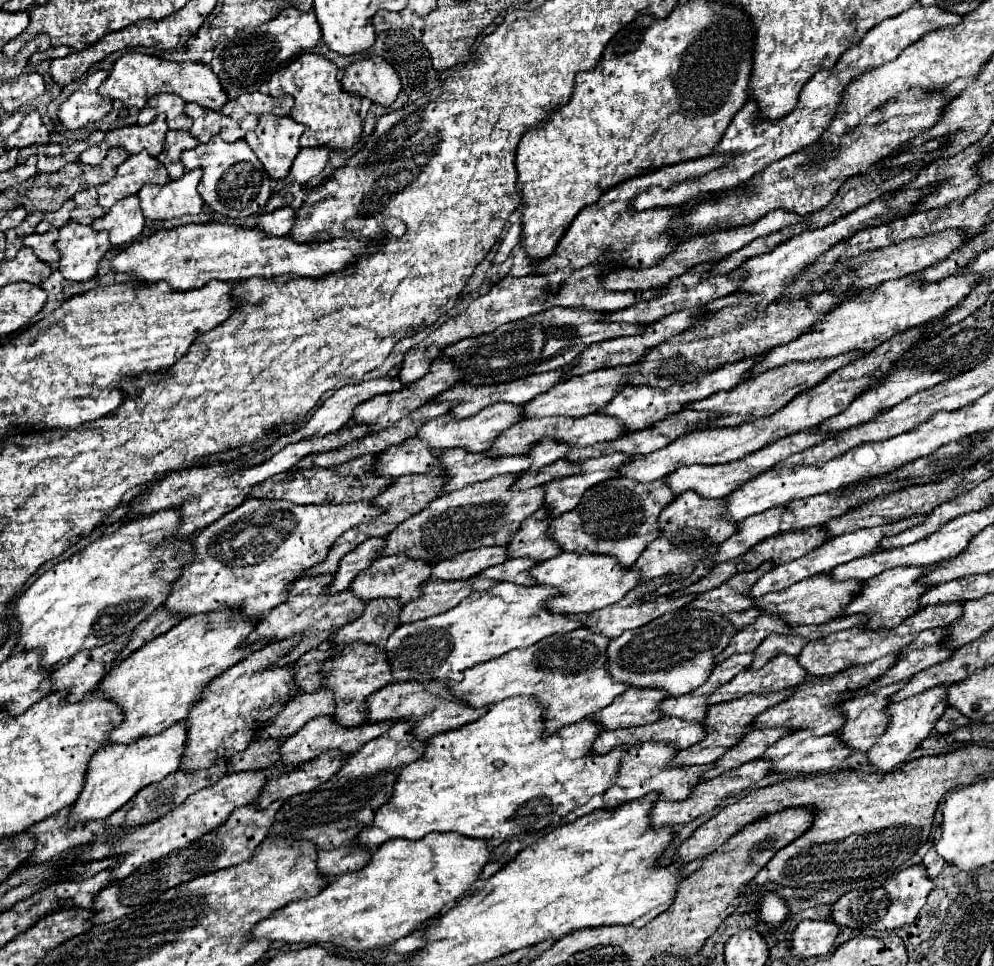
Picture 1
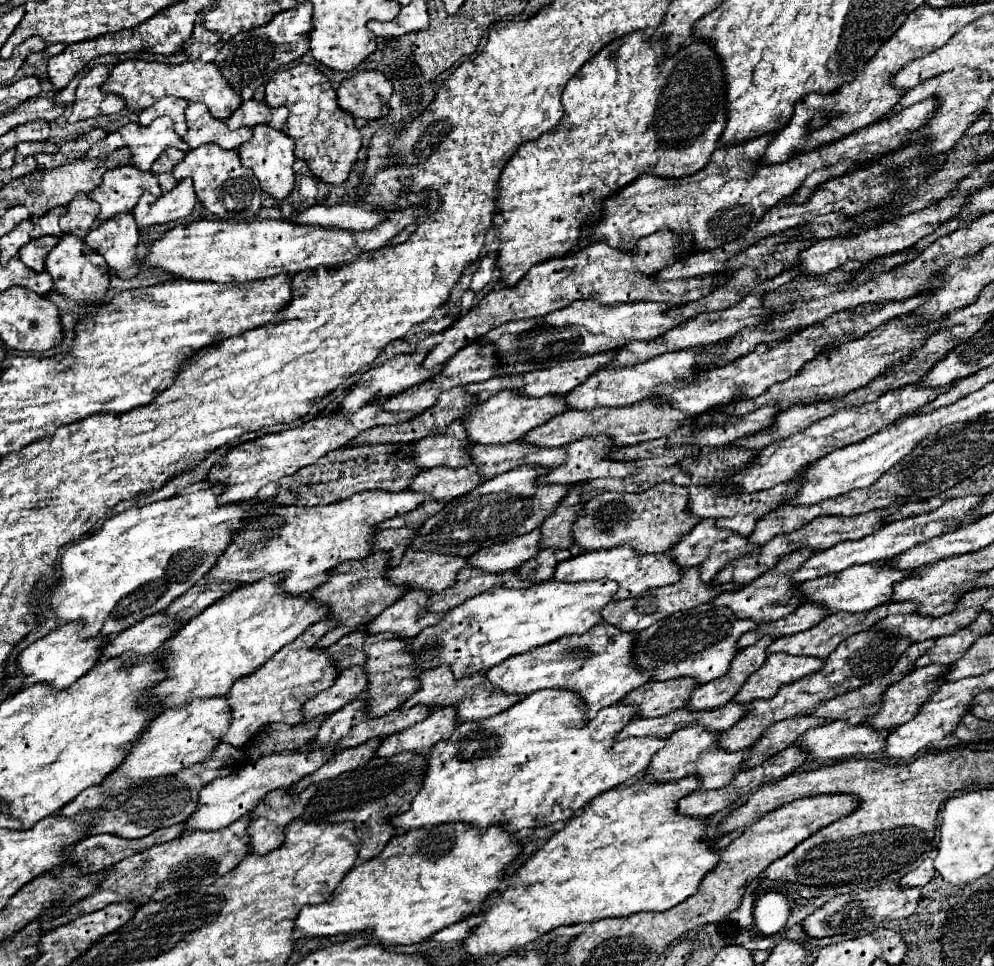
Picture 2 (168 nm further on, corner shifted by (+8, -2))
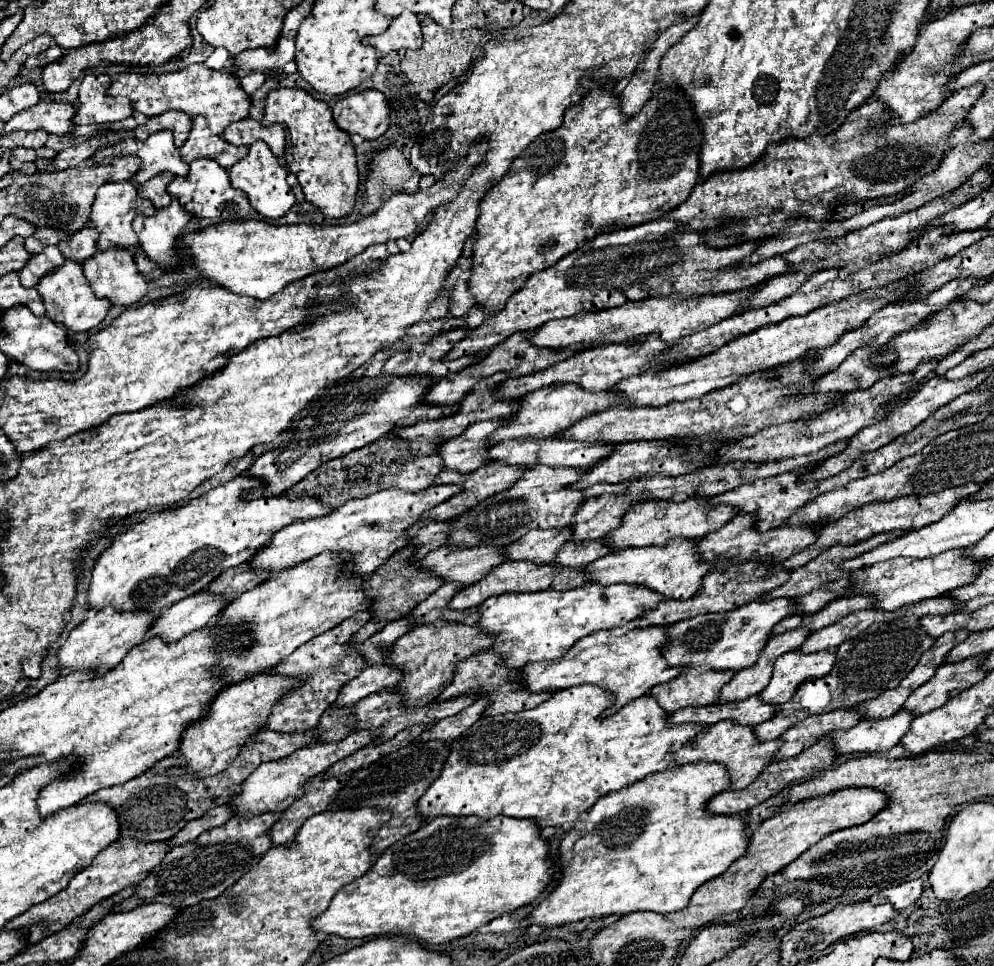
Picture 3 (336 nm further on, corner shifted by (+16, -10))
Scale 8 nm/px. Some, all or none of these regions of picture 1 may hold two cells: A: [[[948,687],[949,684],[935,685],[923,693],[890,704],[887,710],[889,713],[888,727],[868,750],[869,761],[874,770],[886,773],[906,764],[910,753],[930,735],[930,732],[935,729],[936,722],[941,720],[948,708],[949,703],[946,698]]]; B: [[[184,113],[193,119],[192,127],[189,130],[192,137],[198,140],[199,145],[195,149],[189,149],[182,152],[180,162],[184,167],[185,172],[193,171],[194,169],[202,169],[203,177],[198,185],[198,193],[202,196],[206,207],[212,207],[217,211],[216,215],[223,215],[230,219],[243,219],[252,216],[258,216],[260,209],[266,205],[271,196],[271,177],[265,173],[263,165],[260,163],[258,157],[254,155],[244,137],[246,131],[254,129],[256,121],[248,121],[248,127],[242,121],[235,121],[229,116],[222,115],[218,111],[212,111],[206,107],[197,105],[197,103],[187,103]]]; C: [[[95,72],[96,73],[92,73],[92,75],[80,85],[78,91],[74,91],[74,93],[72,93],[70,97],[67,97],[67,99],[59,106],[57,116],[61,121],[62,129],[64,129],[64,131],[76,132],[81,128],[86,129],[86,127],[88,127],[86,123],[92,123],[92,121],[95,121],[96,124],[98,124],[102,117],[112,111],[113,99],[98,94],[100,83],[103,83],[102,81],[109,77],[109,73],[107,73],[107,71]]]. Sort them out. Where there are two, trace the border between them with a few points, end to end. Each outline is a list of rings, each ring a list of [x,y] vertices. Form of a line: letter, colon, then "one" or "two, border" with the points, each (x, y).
A: one
B: two, border (243, 139), (228, 142), (214, 135), (199, 144)
C: one

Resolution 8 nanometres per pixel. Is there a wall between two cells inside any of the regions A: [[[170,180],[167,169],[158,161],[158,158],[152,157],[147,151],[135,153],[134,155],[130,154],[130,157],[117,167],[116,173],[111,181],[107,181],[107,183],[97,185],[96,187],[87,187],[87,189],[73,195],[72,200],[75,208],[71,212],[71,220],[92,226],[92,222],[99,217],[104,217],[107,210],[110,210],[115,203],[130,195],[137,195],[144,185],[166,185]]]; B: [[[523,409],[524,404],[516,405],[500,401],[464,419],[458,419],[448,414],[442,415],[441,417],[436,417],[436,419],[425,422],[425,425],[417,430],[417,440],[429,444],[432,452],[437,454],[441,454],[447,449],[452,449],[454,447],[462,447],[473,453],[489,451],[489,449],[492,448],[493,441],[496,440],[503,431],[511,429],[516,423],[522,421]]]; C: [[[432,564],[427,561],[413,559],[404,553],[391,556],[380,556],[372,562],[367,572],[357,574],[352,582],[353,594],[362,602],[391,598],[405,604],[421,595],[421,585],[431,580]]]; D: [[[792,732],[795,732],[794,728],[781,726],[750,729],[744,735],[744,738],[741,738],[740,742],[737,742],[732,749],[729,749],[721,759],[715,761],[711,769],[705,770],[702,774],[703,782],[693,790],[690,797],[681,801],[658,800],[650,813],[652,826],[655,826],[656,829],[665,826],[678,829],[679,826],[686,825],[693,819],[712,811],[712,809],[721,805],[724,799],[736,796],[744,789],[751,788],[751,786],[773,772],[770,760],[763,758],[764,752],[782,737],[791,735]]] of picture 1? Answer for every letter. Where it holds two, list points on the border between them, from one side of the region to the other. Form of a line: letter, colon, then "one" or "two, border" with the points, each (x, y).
A: two, border (96, 187), (97, 202), (106, 210)
B: one
C: one
D: two, border (762, 758), (750, 760), (735, 768), (725, 770), (717, 776), (703, 780)

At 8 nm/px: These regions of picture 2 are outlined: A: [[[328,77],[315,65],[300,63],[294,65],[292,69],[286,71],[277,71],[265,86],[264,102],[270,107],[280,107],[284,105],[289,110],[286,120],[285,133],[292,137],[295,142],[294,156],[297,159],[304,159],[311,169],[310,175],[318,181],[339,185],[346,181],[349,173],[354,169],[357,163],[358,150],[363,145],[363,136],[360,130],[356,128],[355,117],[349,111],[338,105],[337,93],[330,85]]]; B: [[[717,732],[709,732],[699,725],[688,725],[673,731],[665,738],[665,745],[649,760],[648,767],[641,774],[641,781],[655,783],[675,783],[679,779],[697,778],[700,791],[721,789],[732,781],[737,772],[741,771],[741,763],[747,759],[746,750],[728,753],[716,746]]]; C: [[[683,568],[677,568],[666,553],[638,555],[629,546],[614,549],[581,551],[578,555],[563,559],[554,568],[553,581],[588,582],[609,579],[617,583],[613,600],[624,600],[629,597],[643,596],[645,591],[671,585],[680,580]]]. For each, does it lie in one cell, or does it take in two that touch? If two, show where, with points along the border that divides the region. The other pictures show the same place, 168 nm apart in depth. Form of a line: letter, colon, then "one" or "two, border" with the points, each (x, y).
A: one
B: one
C: one

